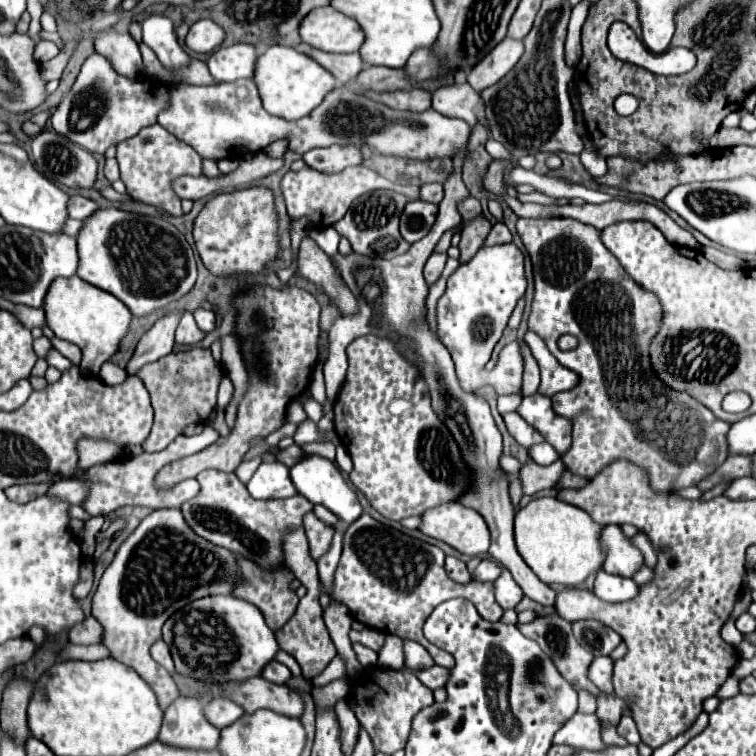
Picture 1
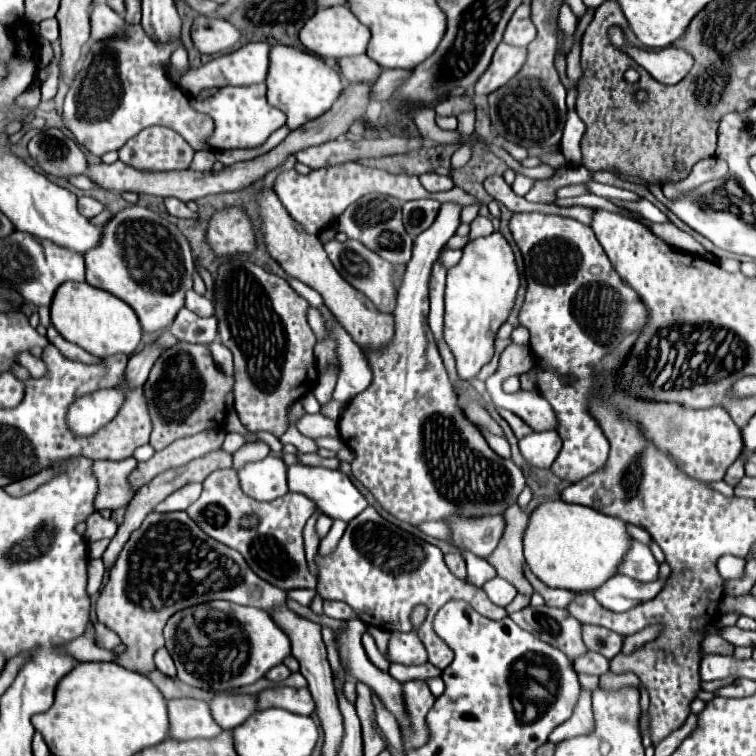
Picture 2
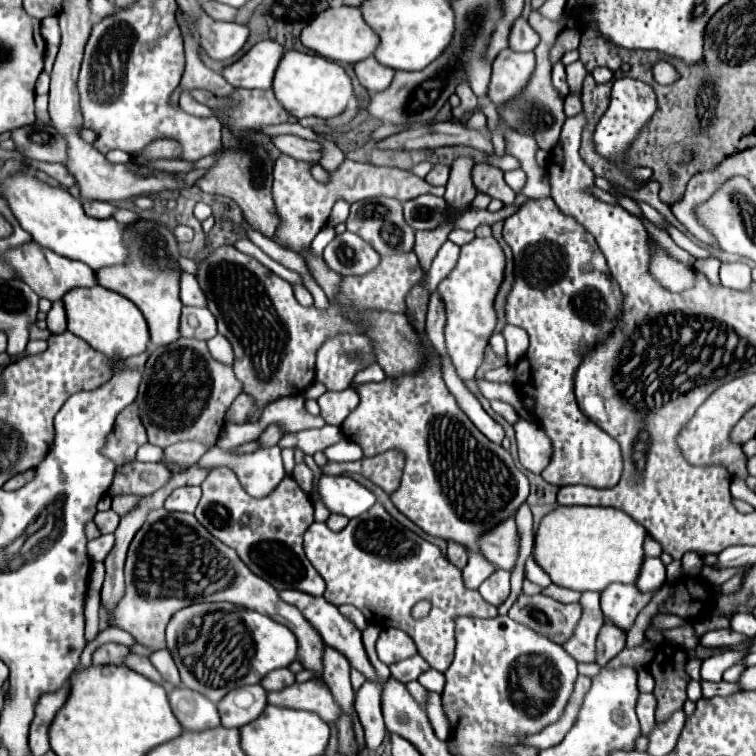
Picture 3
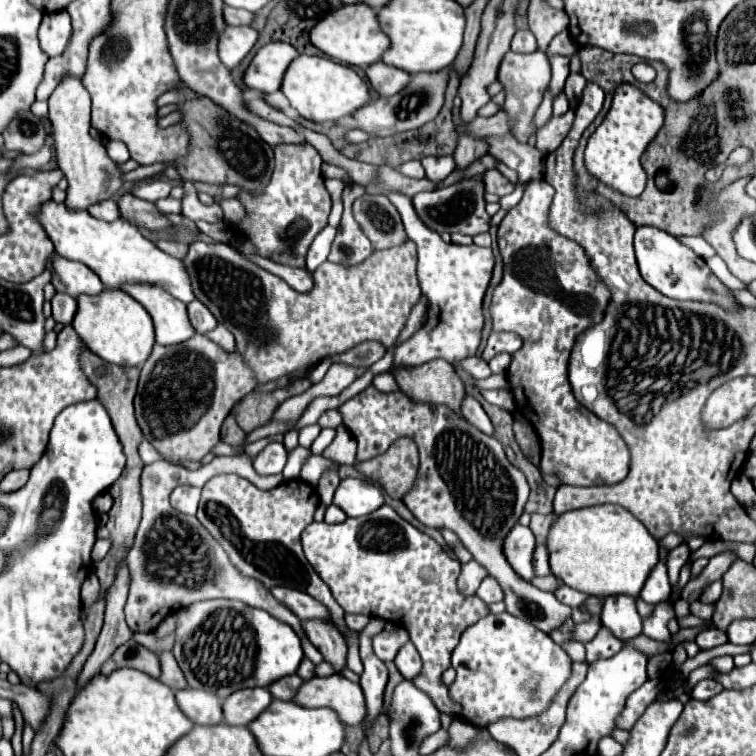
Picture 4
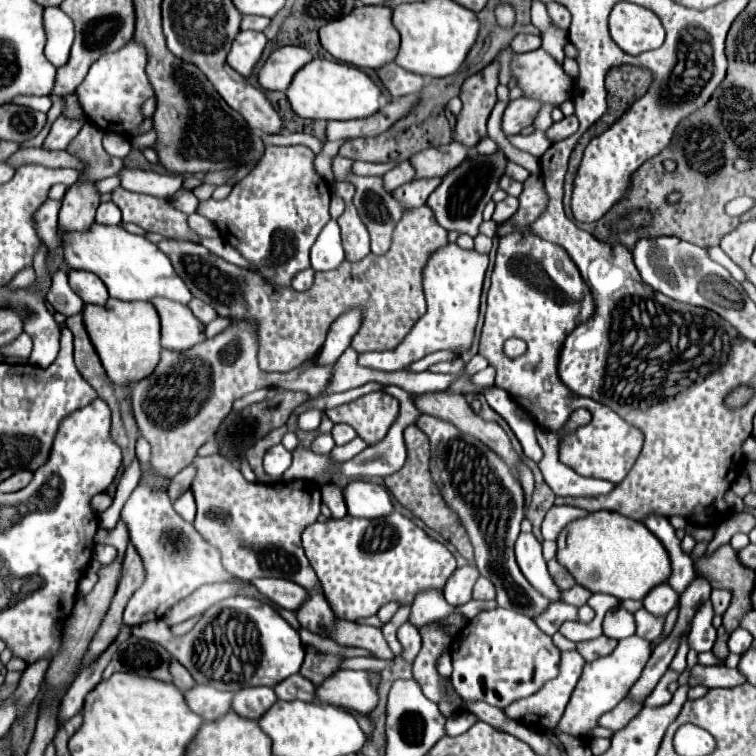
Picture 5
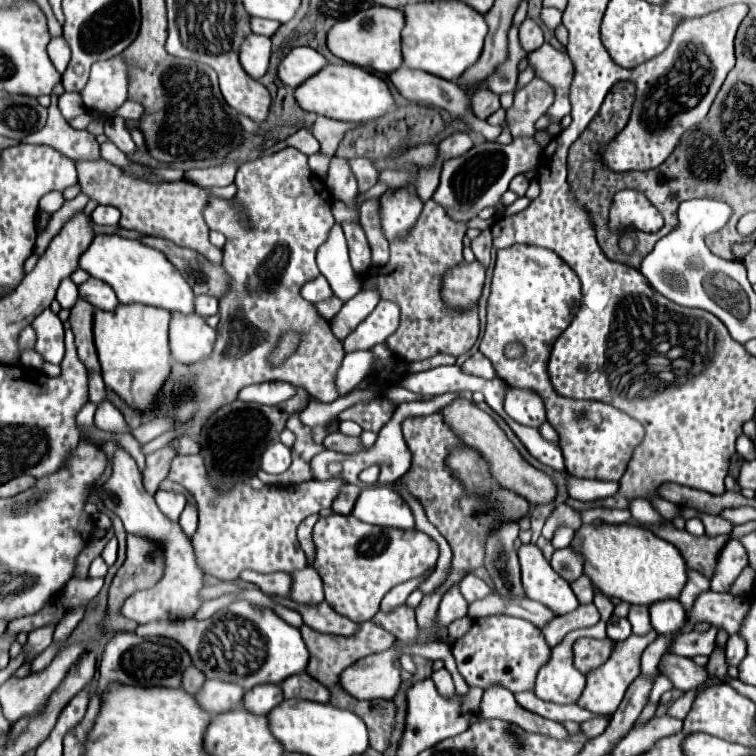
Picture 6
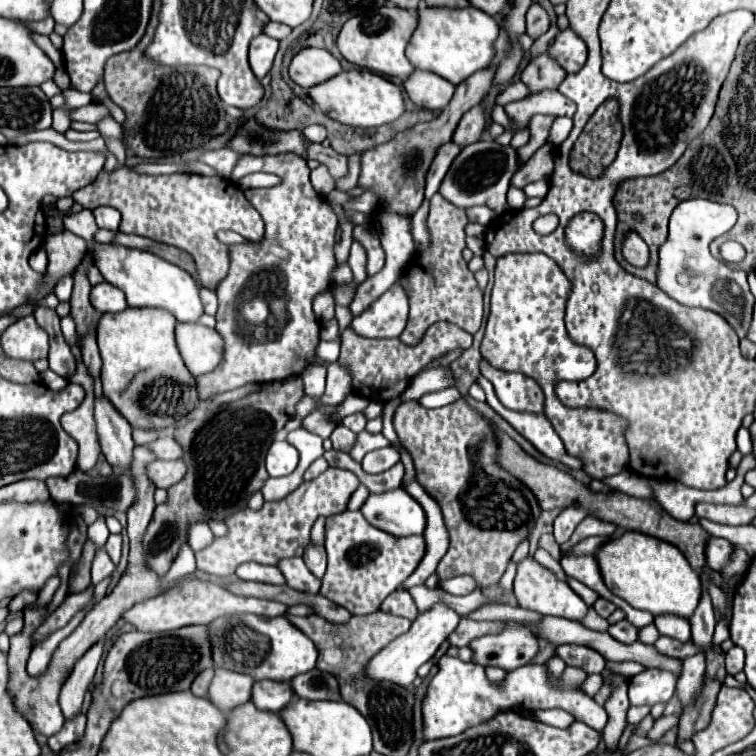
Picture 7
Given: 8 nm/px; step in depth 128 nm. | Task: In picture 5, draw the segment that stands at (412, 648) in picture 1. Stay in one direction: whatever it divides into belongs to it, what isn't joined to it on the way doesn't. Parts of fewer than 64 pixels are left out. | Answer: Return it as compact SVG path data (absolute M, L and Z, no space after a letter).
M336 620L332 640L336 640L338 644L344 644L344 646L366 648L374 658L380 658L380 660L394 658L388 642L382 636L382 630L374 628L374 626L362 626L362 624L348 622L348 620Z

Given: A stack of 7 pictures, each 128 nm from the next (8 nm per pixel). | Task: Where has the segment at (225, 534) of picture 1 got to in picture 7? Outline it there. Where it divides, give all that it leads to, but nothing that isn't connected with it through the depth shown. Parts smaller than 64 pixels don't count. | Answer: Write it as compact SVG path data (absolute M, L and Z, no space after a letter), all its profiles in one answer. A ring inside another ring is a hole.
M156 460L148 466L148 476L156 482L158 488L170 488L184 478L186 464L182 460ZM328 468L318 478L302 482L282 500L264 502L260 510L244 506L242 512L236 512L228 516L228 520L224 520L224 524L228 526L226 536L214 538L210 548L202 548L200 552L196 552L196 570L218 578L230 578L234 576L234 570L244 562L278 566L278 562L284 558L302 556L306 544L310 542L310 528L316 518L344 512L348 498L358 488L358 484L360 482L356 474L340 468Z

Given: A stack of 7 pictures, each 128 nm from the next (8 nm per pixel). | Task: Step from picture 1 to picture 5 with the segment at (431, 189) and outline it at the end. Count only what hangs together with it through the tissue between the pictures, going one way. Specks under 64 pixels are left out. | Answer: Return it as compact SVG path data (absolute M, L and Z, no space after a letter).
M450 142L440 148L428 148L426 152L418 152L410 158L412 166L416 168L416 178L434 178L446 176L452 168L456 168L468 156L468 148Z

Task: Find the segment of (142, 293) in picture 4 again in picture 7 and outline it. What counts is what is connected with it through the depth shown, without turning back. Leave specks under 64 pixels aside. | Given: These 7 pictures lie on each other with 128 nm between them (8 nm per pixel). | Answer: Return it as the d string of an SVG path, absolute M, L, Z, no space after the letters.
M200 322L176 324L176 344L180 356L194 376L212 372L224 354L224 340L214 328L202 326Z

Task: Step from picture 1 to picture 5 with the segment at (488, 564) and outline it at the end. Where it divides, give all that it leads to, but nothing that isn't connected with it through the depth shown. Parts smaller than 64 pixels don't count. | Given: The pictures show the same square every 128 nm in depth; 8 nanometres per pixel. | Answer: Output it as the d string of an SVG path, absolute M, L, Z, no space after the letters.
M472 564L456 568L456 572L450 576L450 580L444 586L444 592L448 592L448 604L462 606L468 600L472 600L472 588L474 588L478 576L480 576L480 572Z

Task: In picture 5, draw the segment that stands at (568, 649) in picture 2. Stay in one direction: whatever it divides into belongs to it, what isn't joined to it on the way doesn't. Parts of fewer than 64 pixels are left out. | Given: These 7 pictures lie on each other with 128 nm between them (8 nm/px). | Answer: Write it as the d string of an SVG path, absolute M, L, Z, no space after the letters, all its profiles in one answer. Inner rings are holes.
M384 392L364 394L348 404L326 410L326 416L332 422L350 424L356 434L368 444L378 444L396 422L398 416L398 400ZM422 414L414 424L430 440L432 480L436 482L448 508L452 508L464 524L464 530L474 546L474 562L480 574L496 586L498 606L522 612L528 618L540 616L548 608L550 600L544 600L544 596L528 584L514 558L514 542L520 534L520 522L524 518L524 492L518 478L514 478L496 452L474 436L456 430L456 426L448 424L448 420L436 420L434 416Z

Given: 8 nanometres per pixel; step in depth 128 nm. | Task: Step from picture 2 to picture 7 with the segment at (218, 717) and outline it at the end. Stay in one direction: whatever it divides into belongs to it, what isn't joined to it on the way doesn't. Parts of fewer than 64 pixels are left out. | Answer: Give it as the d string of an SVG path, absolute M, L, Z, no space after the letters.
M260 680L254 682L252 688L252 702L260 710L280 712L290 700L294 698L290 682L276 682L276 680Z

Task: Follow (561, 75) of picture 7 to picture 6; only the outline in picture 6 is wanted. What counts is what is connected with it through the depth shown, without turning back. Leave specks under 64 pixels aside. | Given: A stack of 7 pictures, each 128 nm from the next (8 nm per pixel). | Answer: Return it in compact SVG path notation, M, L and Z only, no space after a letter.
M534 78L526 88L514 94L512 108L506 110L506 120L510 134L516 136L534 136L536 134L536 120L550 108L554 102L552 88L544 82Z

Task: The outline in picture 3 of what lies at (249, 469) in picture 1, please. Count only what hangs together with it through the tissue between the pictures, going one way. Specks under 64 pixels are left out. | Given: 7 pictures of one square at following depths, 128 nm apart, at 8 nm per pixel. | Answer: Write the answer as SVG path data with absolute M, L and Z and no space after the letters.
M272 424L272 426L268 426L268 428L260 434L258 444L260 444L260 448L270 448L270 446L276 446L280 438L282 438L280 428L278 428L276 424Z

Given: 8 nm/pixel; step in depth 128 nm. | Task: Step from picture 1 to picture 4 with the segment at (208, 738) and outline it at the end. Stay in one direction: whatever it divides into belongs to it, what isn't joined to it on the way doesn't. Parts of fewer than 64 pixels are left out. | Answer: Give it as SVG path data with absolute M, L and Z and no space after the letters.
M184 688L184 690L178 690L174 696L176 696L176 702L178 702L178 708L194 724L212 726L212 724L220 724L224 720L222 700L212 692Z

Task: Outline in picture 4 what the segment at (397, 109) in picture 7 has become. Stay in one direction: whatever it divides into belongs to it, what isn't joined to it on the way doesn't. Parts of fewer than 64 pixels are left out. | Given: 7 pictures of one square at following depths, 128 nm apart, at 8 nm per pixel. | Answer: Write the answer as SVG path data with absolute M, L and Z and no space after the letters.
M300 54L296 62L288 66L284 74L284 84L280 86L284 96L290 100L290 106L298 110L298 114L306 120L314 122L338 122L344 116L352 116L360 106L370 102L366 82L348 66L334 62L322 56L306 56Z

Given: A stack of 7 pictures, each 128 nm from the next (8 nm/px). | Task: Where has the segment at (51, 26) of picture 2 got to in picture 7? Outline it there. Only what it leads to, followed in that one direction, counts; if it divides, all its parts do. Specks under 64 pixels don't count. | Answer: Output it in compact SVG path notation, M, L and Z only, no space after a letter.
M34 34L34 40L36 40L36 44L46 52L46 56L54 62L54 66L56 68L62 68L62 64L64 64L64 60L62 60L62 50L58 50L46 36L42 36L42 34Z

